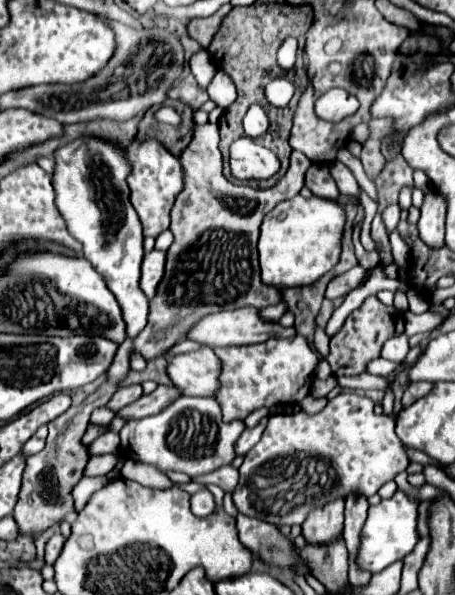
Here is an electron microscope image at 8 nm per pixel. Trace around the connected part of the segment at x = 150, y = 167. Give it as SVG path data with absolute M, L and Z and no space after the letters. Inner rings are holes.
M134 140L126 148L126 160L132 166L132 172L126 178L130 188L130 202L136 214L140 216L140 222L144 226L144 236L156 238L160 232L168 230L172 204L180 194L180 190L184 190L182 164L178 156L170 154L168 148L158 140Z

